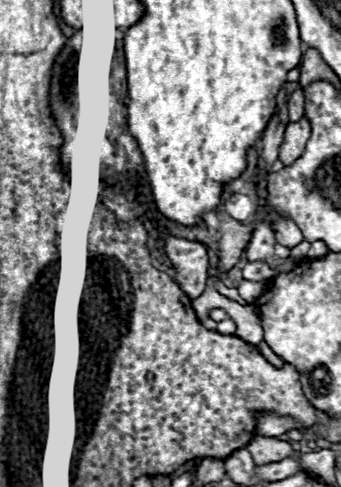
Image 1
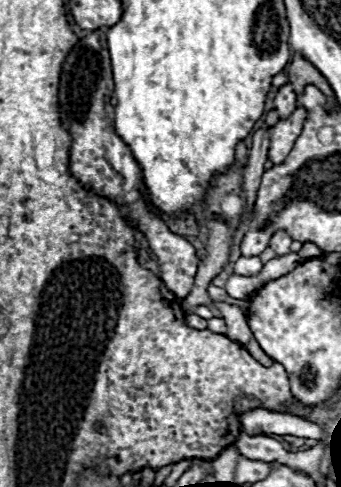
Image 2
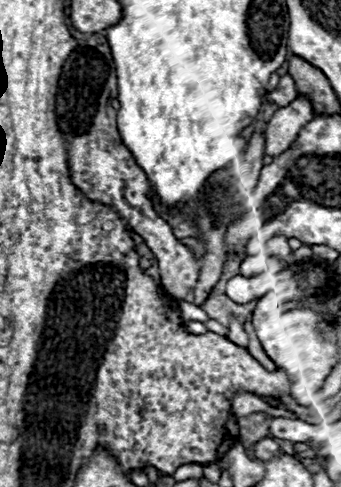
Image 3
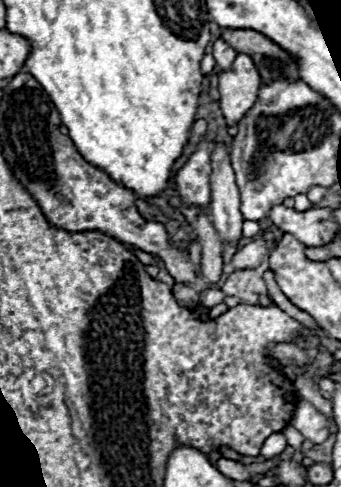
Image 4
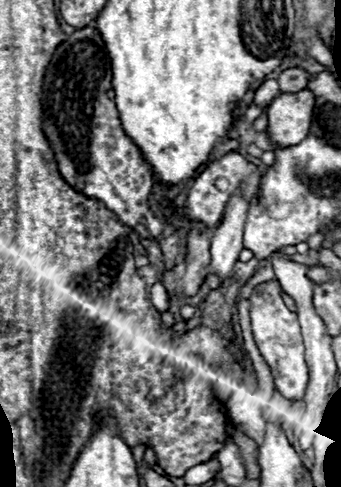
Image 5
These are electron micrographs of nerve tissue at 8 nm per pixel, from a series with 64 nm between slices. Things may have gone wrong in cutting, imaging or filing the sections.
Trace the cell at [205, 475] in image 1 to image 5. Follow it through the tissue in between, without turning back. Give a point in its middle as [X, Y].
[159, 486]

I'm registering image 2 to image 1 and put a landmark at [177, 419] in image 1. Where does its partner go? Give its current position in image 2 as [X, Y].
[165, 418]

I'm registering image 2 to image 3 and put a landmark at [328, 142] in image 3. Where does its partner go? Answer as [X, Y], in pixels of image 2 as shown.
[330, 146]

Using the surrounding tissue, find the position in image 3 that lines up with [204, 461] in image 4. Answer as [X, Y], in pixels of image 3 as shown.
[122, 462]

